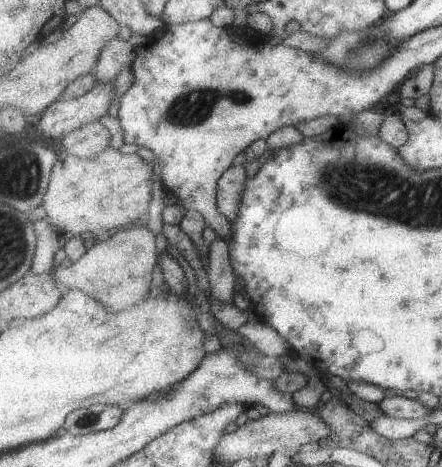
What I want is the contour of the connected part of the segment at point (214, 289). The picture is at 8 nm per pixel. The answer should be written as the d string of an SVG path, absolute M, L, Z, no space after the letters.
M217 236L206 262L211 296L221 304L234 305L236 274L230 261L229 244Z

